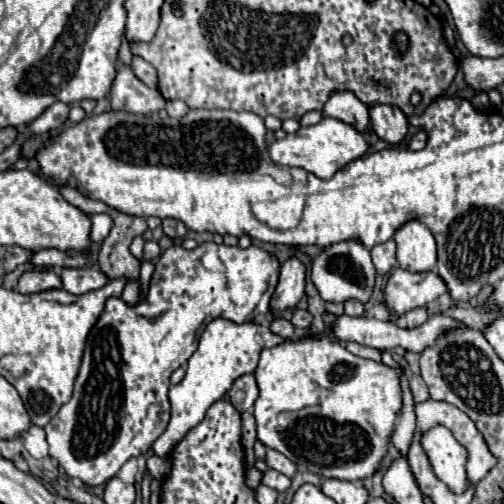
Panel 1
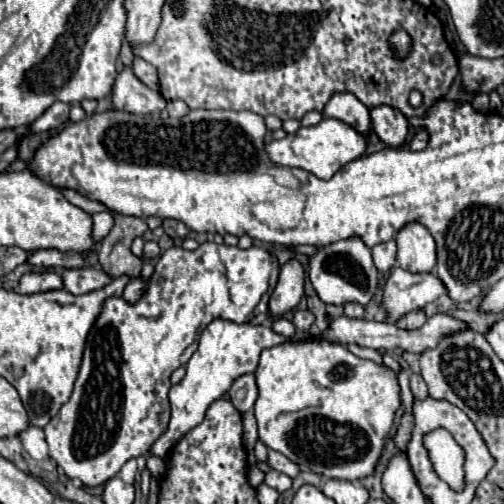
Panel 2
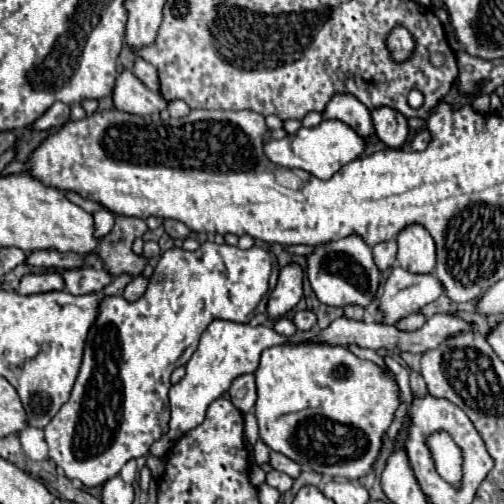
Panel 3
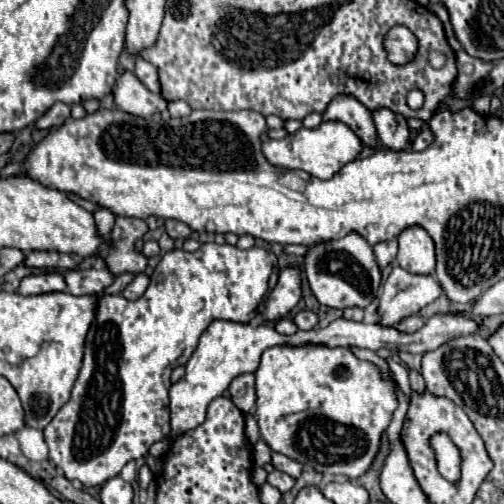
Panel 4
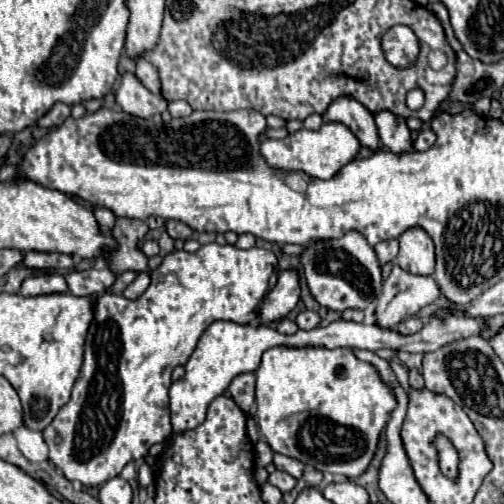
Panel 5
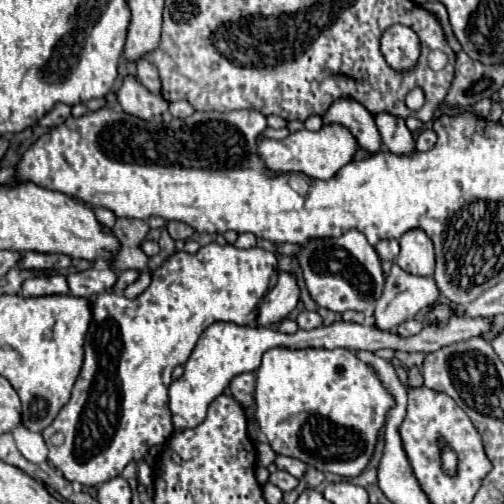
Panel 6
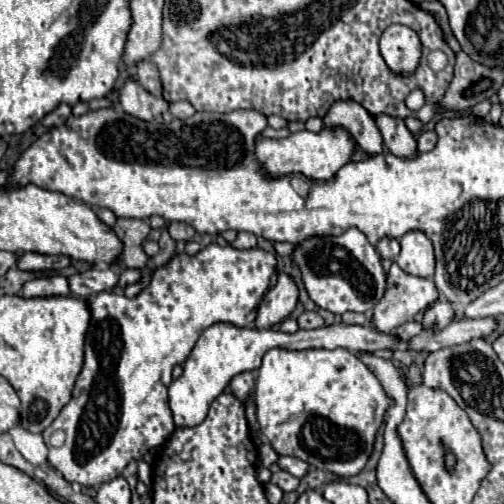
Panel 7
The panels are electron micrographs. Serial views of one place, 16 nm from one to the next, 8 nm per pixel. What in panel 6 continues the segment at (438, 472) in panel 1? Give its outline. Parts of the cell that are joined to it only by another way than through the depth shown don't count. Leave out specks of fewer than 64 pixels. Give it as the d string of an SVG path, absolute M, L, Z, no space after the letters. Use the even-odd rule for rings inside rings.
M444 438L438 440L438 448L440 448L440 460L442 460L444 474L454 476L454 474L456 474L456 464L458 464L458 456L456 456L456 452L448 446L448 442L446 442Z

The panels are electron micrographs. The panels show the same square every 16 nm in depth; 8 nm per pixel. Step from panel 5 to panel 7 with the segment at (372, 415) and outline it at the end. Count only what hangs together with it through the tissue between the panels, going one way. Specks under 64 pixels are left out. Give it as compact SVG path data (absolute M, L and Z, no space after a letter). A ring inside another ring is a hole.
M344 348L268 350L258 368L254 402L260 432L278 454L300 458L306 464L336 476L356 476L366 466L374 450L376 432L384 424L386 410L392 406L392 398L386 394L374 372L356 354Z

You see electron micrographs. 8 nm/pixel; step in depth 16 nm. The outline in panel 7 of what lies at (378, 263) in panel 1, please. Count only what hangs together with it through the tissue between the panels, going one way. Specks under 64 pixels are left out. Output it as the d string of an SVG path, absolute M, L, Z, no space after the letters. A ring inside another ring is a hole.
M382 238L376 244L376 250L378 250L378 254L380 254L382 260L396 260L396 256L400 252L400 244L394 238Z

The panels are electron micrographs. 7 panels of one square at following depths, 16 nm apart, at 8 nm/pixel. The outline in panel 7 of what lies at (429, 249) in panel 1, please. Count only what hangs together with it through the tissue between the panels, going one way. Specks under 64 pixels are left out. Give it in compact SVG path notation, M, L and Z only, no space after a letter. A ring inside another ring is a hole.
M410 230L400 238L400 254L396 264L412 274L422 278L434 276L434 248L430 238L420 230Z

